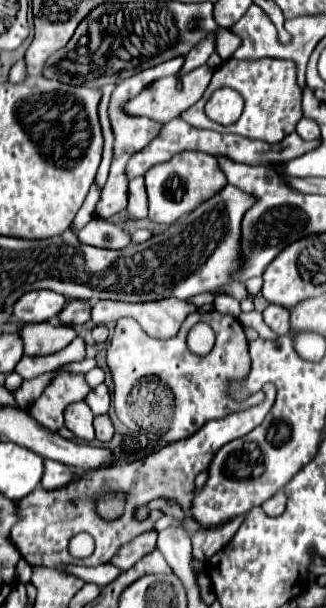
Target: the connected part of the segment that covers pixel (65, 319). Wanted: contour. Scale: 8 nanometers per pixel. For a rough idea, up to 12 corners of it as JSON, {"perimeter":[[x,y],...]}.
{"perimeter":[[69,300],[57,316],[61,324],[91,320],[91,304]]}

